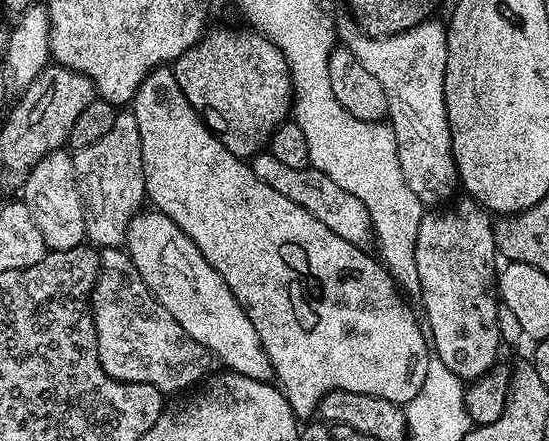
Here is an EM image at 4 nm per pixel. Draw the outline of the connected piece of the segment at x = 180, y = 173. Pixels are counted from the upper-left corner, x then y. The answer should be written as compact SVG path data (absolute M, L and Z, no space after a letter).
M170 66L156 67L141 81L133 100L133 110L137 117L137 129L141 133L141 161L147 190L146 198L150 206L168 215L191 238L193 245L201 249L205 261L209 261L209 265L213 265L213 269L221 273L233 297L238 301L239 308L246 315L250 330L255 330L252 331L254 338L258 339L259 346L265 349L274 378L284 397L289 401L296 419L310 420L318 412L321 397L337 389L345 389L349 393L385 397L400 405L405 405L413 397L417 397L417 393L421 393L421 385L425 385L425 369L432 354L429 350L429 340L421 337L420 320L415 319L410 305L406 303L408 300L401 294L390 270L374 254L366 255L368 252L364 248L354 247L349 241L345 241L345 237L337 237L337 233L333 233L329 225L317 221L317 217L313 217L309 209L301 209L297 201L289 201L289 197L276 193L269 185L265 185L265 181L260 181L257 173L253 173L250 162L238 159L236 155L229 153L229 149L225 149L225 145L221 145L219 138L207 128L203 118L193 109L193 105L189 105L185 93L181 93L177 85L177 77Z

